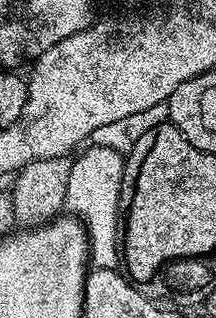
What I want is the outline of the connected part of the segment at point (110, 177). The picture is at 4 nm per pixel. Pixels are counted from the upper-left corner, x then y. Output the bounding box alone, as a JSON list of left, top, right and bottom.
[65,143,125,269]

